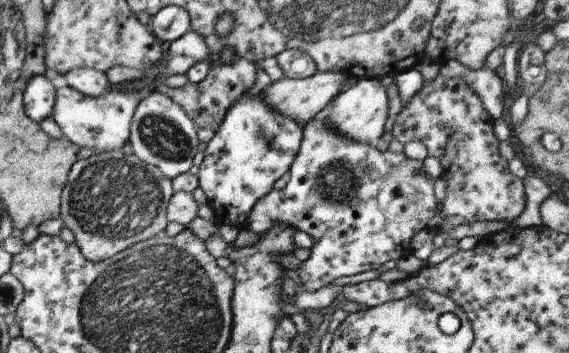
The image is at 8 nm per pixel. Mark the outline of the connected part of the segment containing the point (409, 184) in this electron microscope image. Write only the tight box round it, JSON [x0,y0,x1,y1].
[244,119,439,292]

